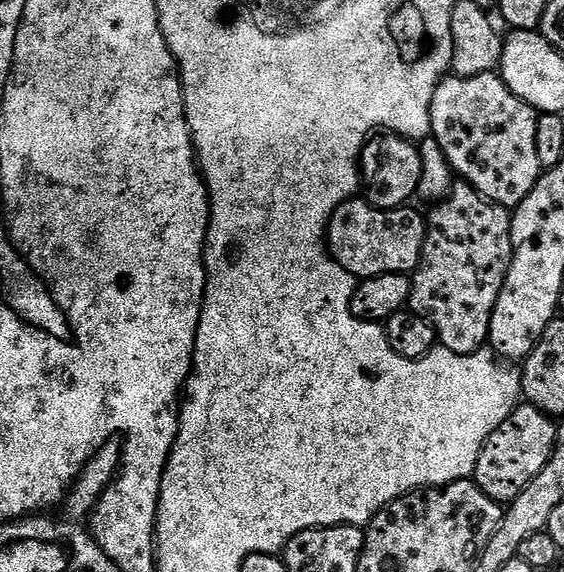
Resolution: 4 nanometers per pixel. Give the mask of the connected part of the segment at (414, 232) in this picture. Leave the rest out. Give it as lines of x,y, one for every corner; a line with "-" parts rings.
365,199
344,202
336,207
330,226
326,228
330,256
344,271
359,279
385,273
413,274
422,258
427,218
410,208
377,209

